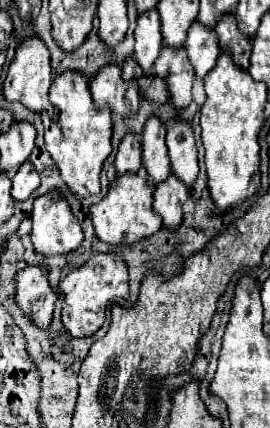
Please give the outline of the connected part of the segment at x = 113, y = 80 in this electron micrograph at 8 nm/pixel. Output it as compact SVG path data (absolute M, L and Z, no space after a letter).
M106 64L90 82L90 92L96 106L110 106L116 114L134 114L138 110L140 92L136 82L122 80L122 68L118 64Z

